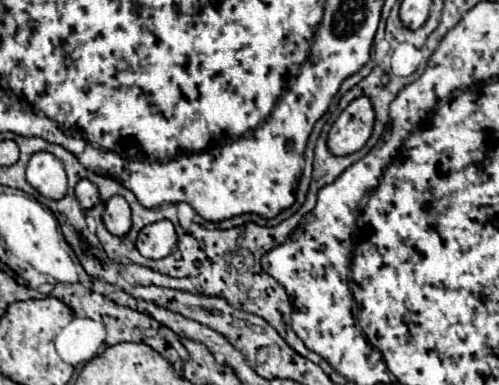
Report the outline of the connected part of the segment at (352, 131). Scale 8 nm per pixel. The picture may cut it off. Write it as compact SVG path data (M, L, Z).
M356 97L334 121L328 133L328 149L334 155L348 155L366 145L374 127L374 107L368 97Z

